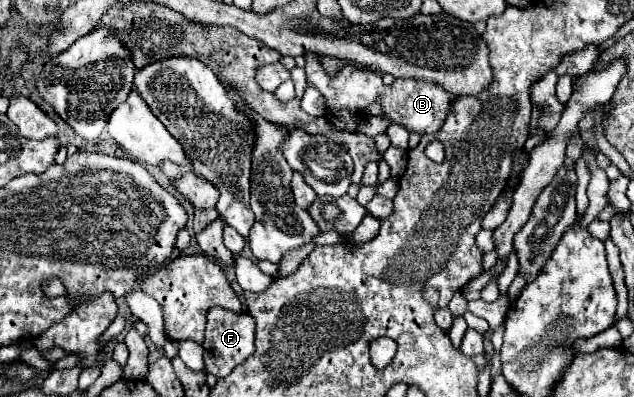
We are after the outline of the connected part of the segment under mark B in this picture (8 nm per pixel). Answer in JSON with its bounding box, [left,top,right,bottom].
[306,51,452,135]

